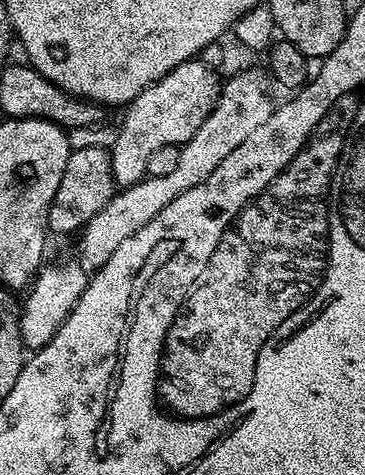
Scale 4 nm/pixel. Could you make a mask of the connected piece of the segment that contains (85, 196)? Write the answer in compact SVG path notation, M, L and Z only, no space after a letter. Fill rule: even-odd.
M91 147L71 151L68 166L64 166L64 178L60 178L60 186L56 186L56 198L52 198L48 214L49 231L77 233L97 212L108 206L115 191L112 162L107 149Z

